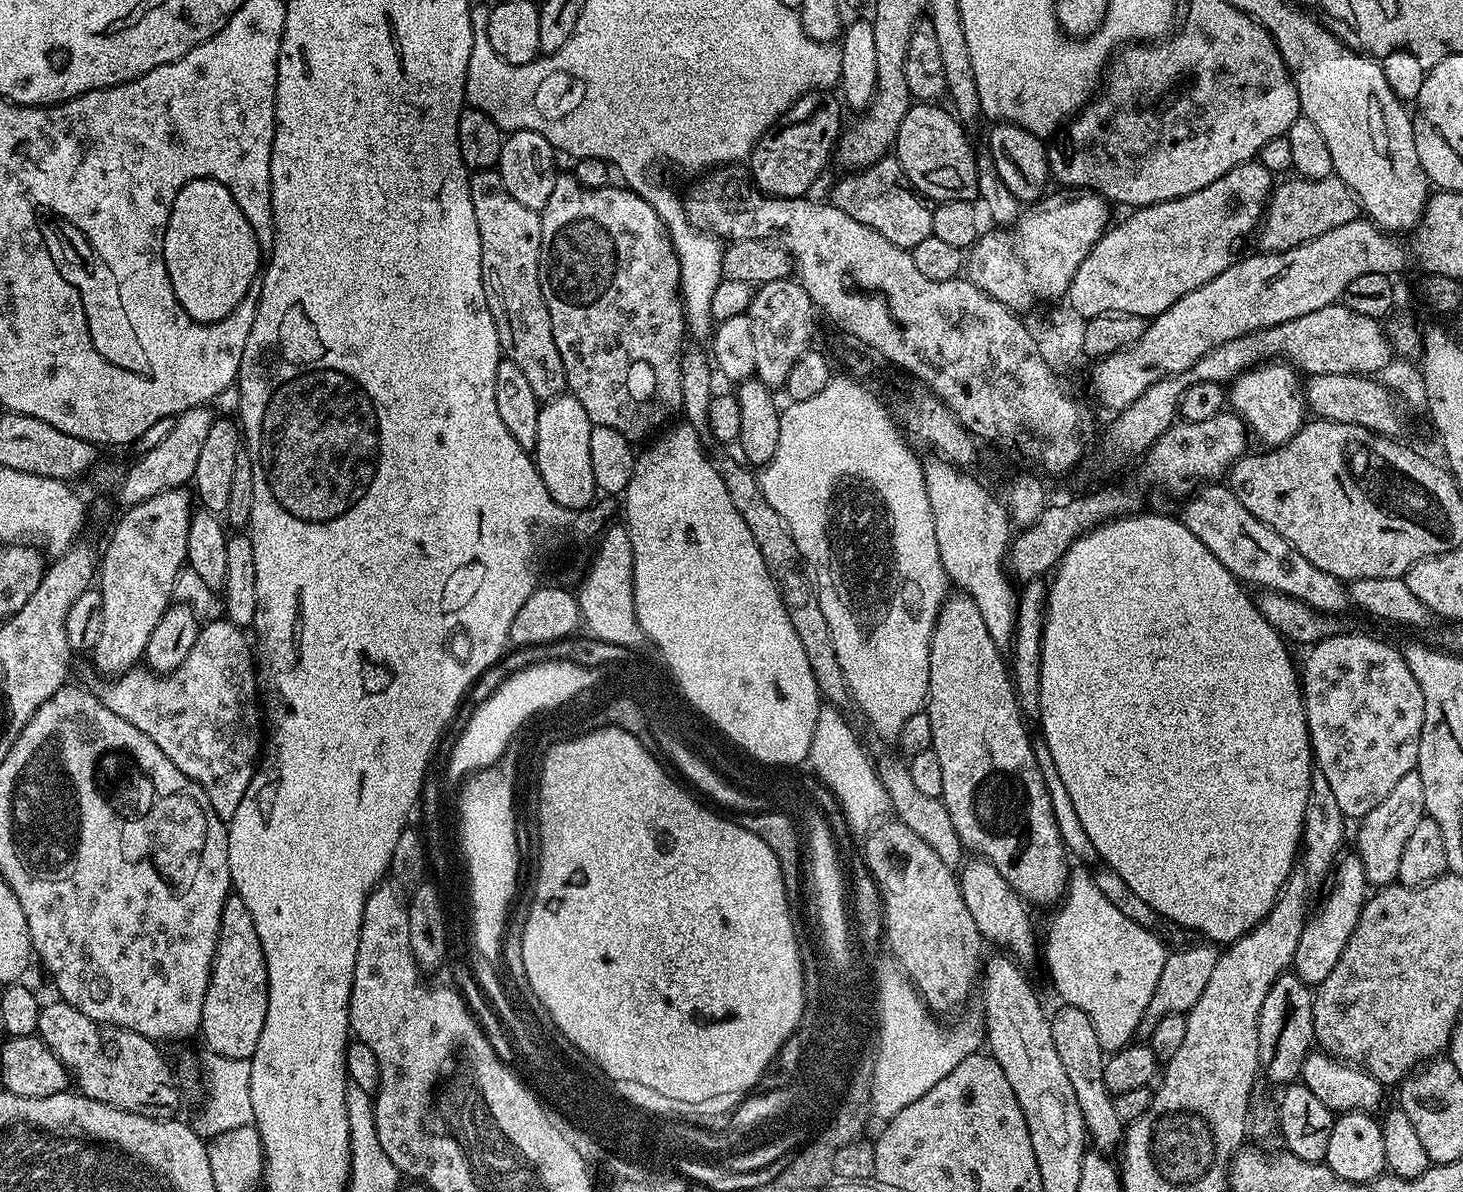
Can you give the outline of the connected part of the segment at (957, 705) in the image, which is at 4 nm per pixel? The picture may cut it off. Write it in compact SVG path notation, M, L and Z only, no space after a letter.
M949 595L941 606L940 613L936 615L936 629L932 631L930 678L928 679L928 698L926 701L926 711L930 718L930 730L932 731L931 747L934 750L934 754L938 754L938 763L942 765L942 799L946 810L950 810L950 822L954 822L954 830L958 834L961 844L964 845L969 853L972 852L979 859L991 864L993 870L1004 878L1008 885L1029 905L1036 904L1039 900L1045 900L1046 903L1055 905L1063 897L1064 890L1068 886L1068 877L1070 875L1070 867L1068 868L1069 857L1066 855L1062 838L1058 834L1058 826L1054 822L1054 810L1050 802L1048 787L1042 778L1036 755L1032 749L1034 740L1033 737L1028 737L1028 732L1024 729L1024 720L1020 717L1022 705L1017 697L1005 657L1004 660L1000 657L1003 656L1002 650L990 638L990 630L986 630L986 622L982 622L982 614L978 614L978 606L966 595L952 595Z

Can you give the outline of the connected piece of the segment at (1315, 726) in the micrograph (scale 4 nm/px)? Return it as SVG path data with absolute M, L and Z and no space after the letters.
M1348 635L1327 636L1307 649L1304 664L1302 660L1302 695L1315 767L1326 776L1343 815L1359 818L1374 810L1397 782L1415 769L1424 699L1418 678L1414 678L1399 647L1372 636Z

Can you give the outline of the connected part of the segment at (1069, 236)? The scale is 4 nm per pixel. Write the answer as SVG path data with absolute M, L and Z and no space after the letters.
M1068 186L1060 191L1064 192L1056 192L1053 196L1045 195L1038 206L1029 207L1032 209L1028 213L1025 211L1011 230L1004 226L996 226L992 228L993 232L988 232L985 236L983 233L967 253L966 279L969 283L1015 314L1024 314L1022 312L1034 307L1040 299L1056 300L1059 296L1061 299L1067 293L1078 266L1082 264L1082 258L1090 254L1090 250L1109 227L1109 205L1099 192L1087 186Z

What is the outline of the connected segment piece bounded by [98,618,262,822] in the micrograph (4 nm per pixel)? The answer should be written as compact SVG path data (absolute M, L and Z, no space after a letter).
M226 618L219 619L210 621L208 625L205 623L201 627L194 646L190 646L190 654L186 654L186 660L182 662L182 666L178 666L178 670L160 675L147 667L135 666L129 672L119 673L115 678L109 679L112 681L104 689L99 689L98 695L106 707L114 710L114 714L118 714L118 718L126 718L130 726L138 726L138 730L142 730L142 734L146 734L146 738L150 738L150 742L154 742L154 746L158 746L158 750L162 750L162 754L166 754L166 758L170 758L170 762L174 762L174 766L178 766L182 774L198 782L206 798L210 798L210 806L214 806L214 814L218 814L218 818L227 822L234 818L234 810L238 810L238 805L242 802L242 794L246 794L246 786L250 786L250 778L256 773L256 765L262 756L262 708L258 703L258 668L254 663L253 645L249 637L247 640L244 637L245 633L236 625L231 624Z

